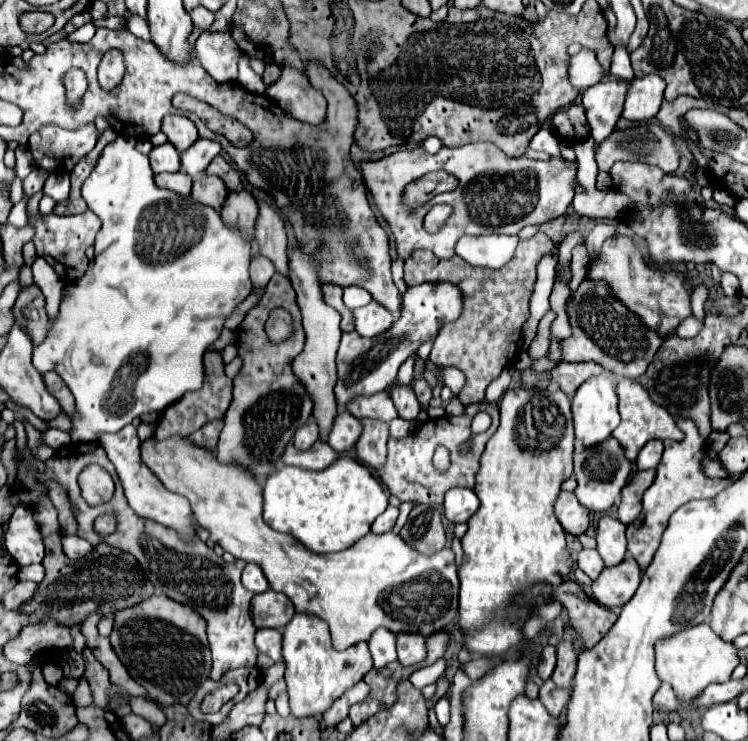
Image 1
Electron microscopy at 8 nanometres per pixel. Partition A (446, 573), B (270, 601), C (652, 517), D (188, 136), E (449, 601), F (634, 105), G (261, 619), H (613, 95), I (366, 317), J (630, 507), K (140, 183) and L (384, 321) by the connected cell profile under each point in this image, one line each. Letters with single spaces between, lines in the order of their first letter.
A E
B G
C
D
F
H
I L
J
K

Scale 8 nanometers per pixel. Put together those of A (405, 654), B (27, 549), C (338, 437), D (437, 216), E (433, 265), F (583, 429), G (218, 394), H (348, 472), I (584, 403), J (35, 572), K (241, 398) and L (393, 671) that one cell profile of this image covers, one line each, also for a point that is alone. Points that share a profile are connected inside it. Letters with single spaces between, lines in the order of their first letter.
A
B
C
D
E
F I
G
H
J
K
L

